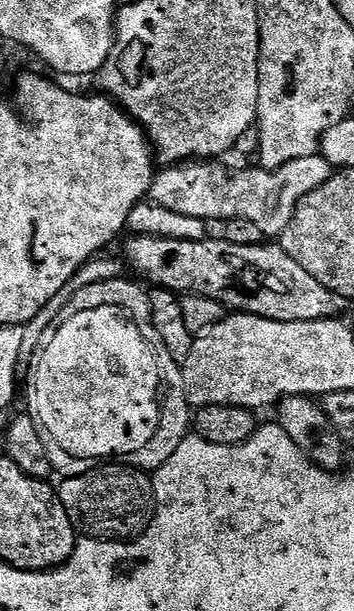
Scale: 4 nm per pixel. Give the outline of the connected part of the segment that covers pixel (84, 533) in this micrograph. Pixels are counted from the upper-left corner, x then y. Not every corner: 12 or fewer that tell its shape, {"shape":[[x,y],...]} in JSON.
{"shape":[[101,465],[57,484],[75,532],[130,541],[154,519],[154,481]]}

